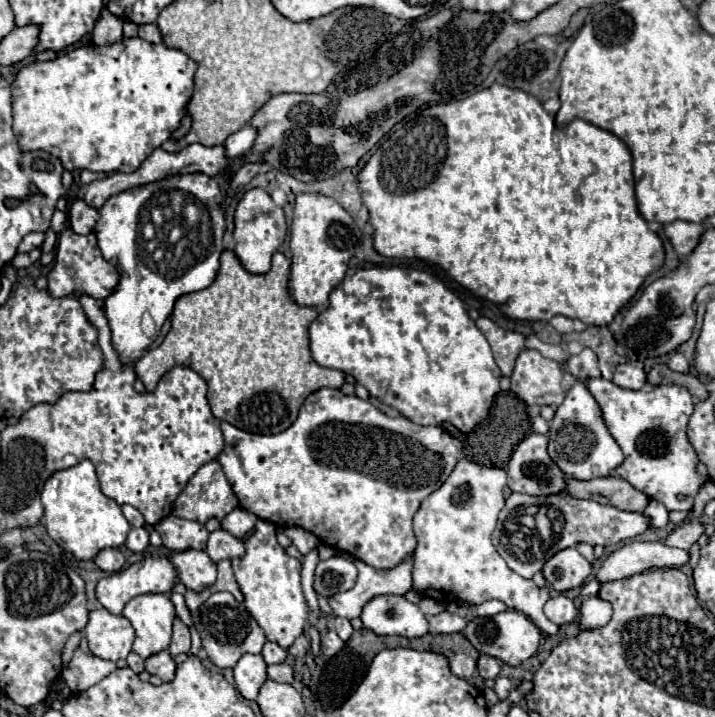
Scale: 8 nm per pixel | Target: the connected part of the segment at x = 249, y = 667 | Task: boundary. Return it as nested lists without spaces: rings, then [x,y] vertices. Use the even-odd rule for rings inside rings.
[[[243,654],[233,668],[233,678],[241,696],[255,700],[261,684],[267,680],[267,664],[261,654]]]

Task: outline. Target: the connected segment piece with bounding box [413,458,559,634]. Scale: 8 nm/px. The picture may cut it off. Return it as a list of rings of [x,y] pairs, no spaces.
[[[461,458],[445,484],[421,502],[413,520],[417,536],[413,590],[423,598],[433,598],[441,604],[455,600],[483,604],[497,598],[509,608],[529,616],[543,634],[557,634],[559,626],[543,614],[543,602],[551,598],[549,588],[539,588],[533,580],[515,574],[491,542],[497,516],[505,506],[505,484],[507,474],[503,468],[487,468]]]

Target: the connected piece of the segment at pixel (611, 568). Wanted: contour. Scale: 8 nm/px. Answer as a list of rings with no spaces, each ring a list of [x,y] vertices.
[[[631,542],[603,562],[597,572],[601,584],[645,572],[649,568],[679,568],[689,562],[689,550],[671,548],[661,542]]]

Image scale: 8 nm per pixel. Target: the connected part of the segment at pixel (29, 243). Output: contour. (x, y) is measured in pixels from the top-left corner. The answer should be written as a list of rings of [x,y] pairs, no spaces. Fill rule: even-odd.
[[[32,232],[25,236],[18,246],[18,253],[29,252],[37,247],[40,247],[45,239],[45,233]]]

